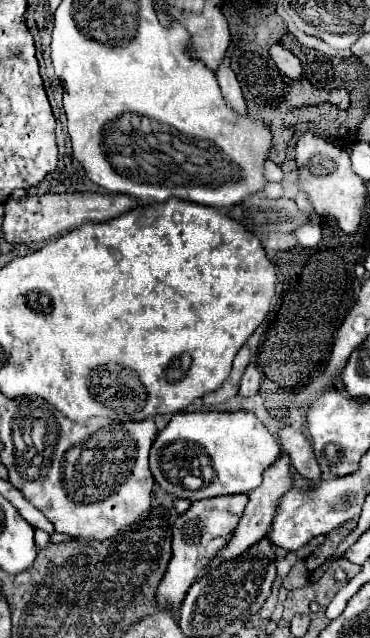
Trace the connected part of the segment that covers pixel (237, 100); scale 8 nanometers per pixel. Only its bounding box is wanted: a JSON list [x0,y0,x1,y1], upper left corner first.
[217,56,247,116]

